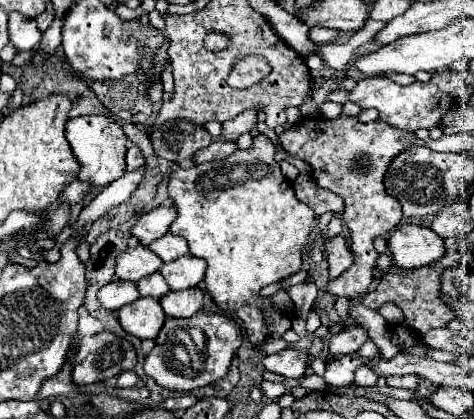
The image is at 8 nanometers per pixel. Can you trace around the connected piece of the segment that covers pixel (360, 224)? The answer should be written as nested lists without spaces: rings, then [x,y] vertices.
[[[340,115],[338,119],[322,119],[308,117],[300,119],[290,131],[282,133],[282,145],[294,157],[306,161],[312,167],[312,177],[318,187],[330,189],[344,199],[344,221],[350,231],[350,251],[354,255],[354,263],[334,281],[328,281],[324,291],[332,295],[340,295],[340,287],[344,287],[344,297],[356,299],[362,297],[374,279],[374,267],[378,259],[378,251],[374,249],[374,239],[392,231],[400,219],[402,209],[400,203],[390,197],[384,189],[384,175],[390,159],[406,151],[416,143],[416,135],[412,131],[398,131],[398,127],[390,127],[382,121],[360,123],[356,117]]]

